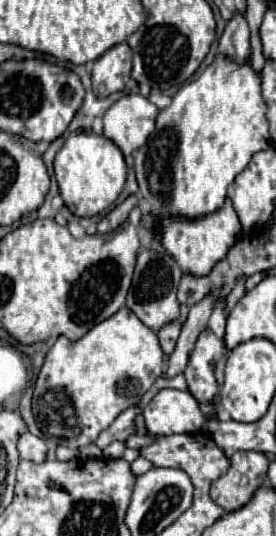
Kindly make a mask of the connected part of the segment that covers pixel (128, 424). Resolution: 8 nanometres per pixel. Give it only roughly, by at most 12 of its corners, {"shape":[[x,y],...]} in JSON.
{"shape":[[139,407],[123,411],[95,445],[105,449],[111,441],[123,441],[135,433]]}

